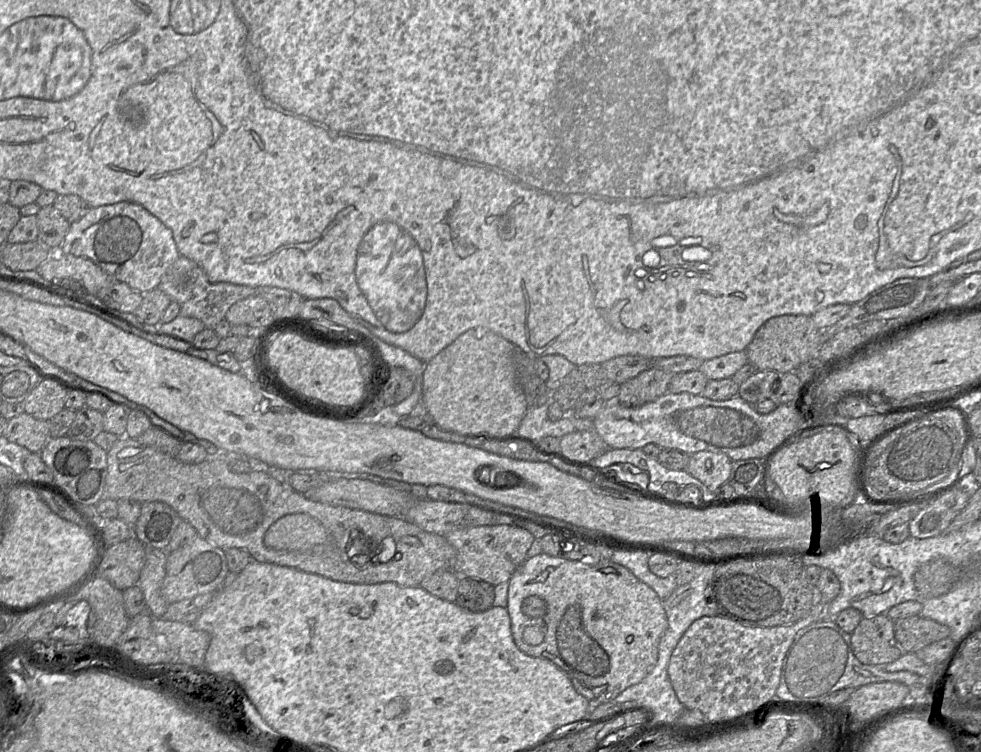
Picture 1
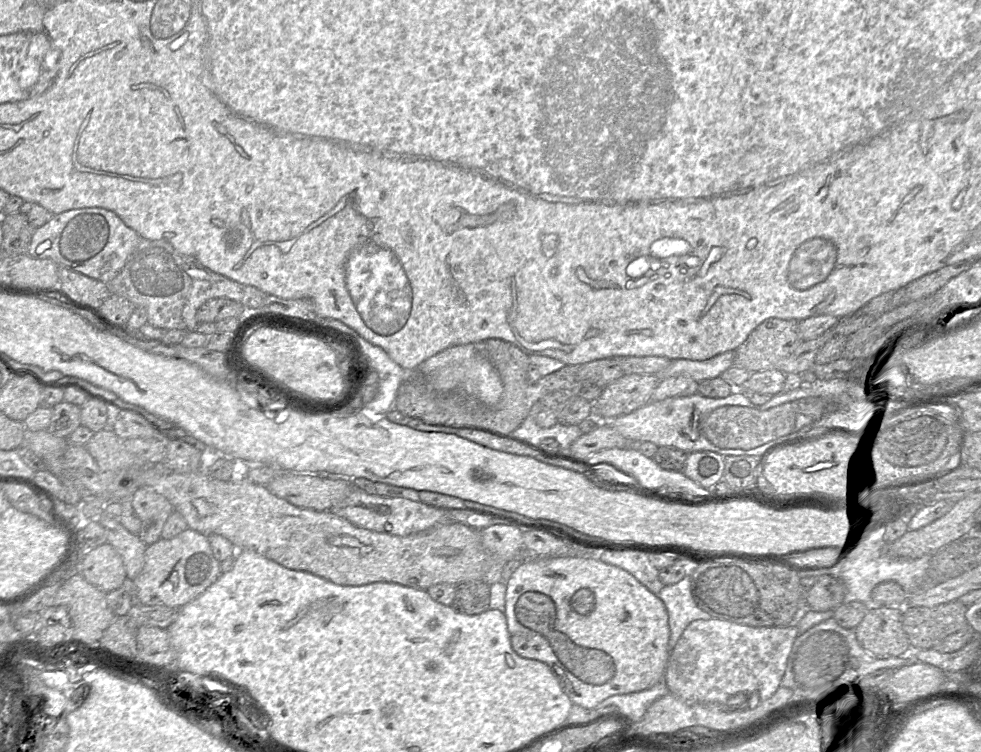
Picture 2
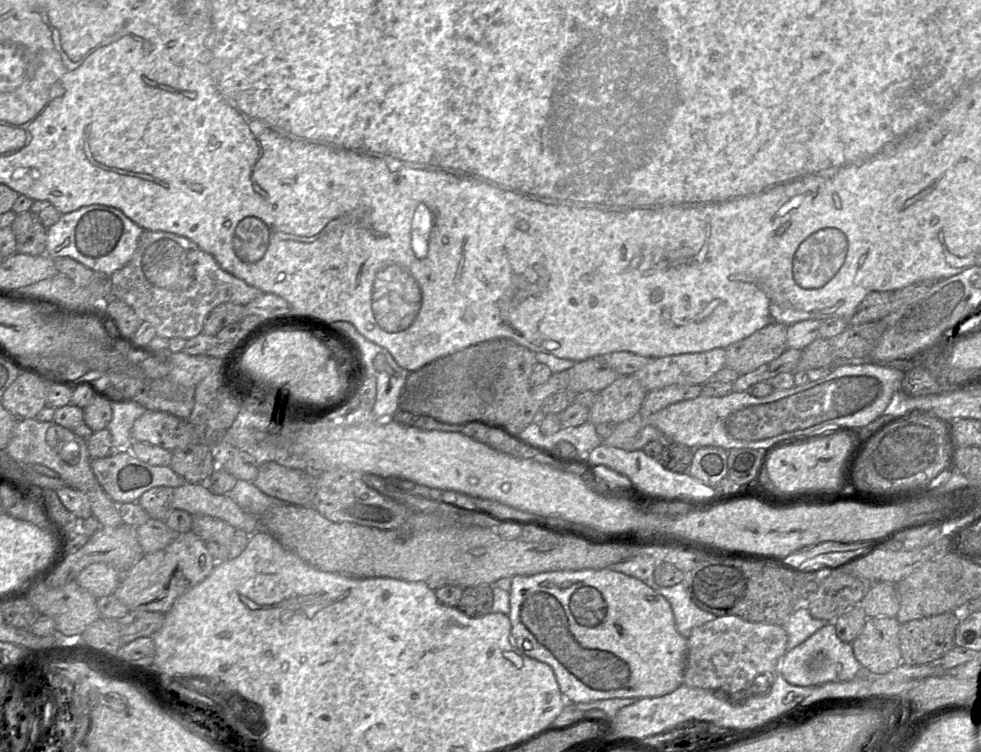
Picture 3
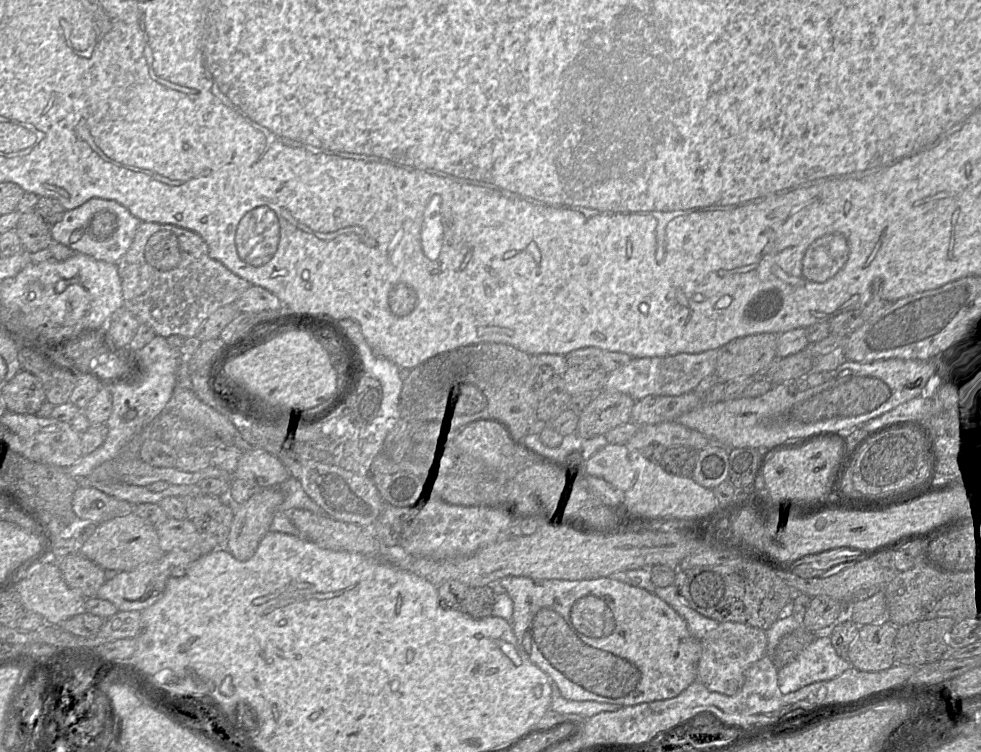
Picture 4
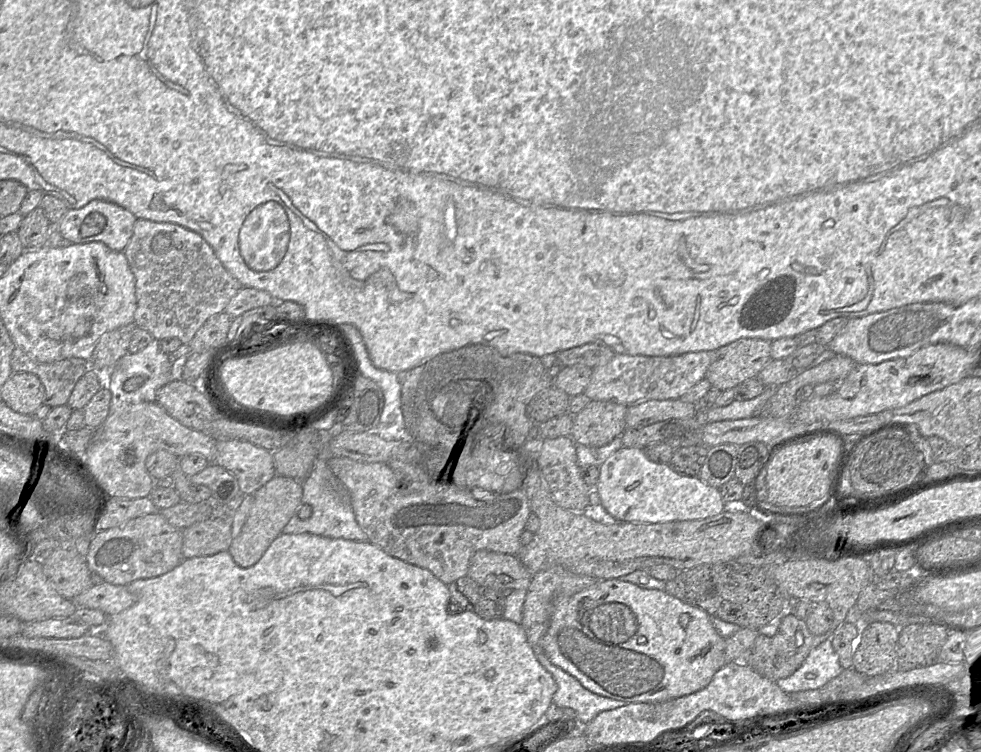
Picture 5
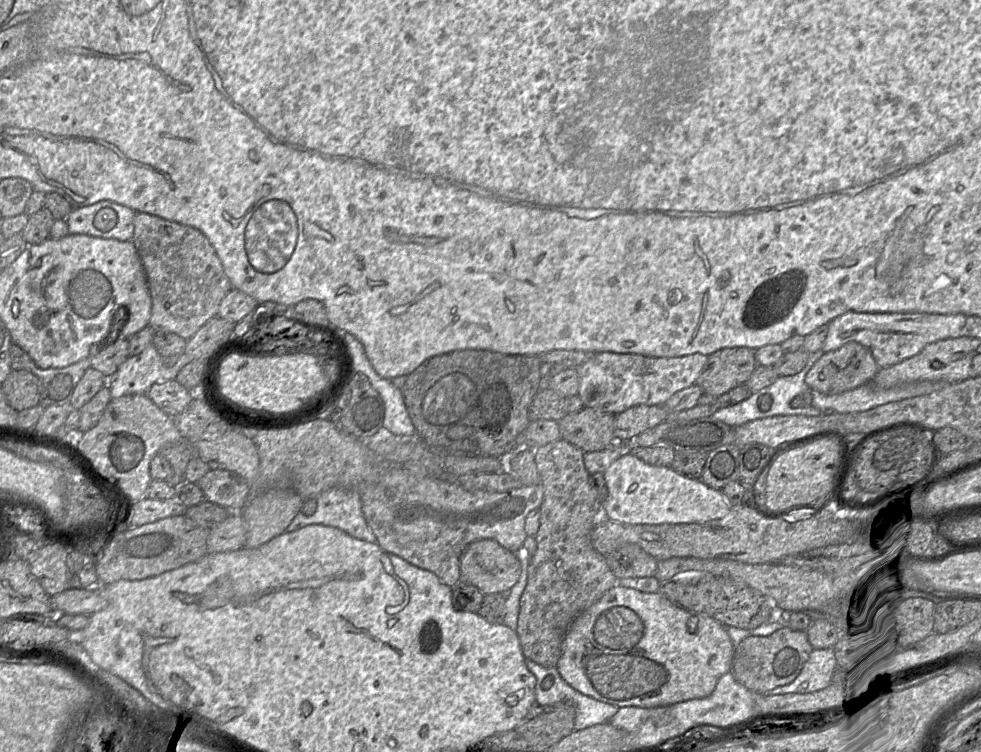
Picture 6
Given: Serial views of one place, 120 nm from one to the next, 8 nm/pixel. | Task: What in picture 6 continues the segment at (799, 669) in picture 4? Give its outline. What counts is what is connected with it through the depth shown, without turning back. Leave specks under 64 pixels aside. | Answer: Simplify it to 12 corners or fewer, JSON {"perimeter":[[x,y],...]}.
{"perimeter":[[834,648],[813,649],[796,679],[768,694],[809,693],[831,684]]}

